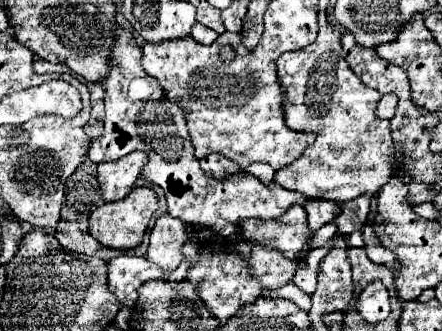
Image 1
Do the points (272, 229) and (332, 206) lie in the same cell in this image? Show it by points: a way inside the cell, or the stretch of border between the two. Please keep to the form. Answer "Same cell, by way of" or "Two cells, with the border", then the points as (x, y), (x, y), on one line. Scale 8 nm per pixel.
Two cells, with the border (305, 206), (305, 210), (307, 213), (307, 226), (308, 229), (311, 232), (313, 232)

